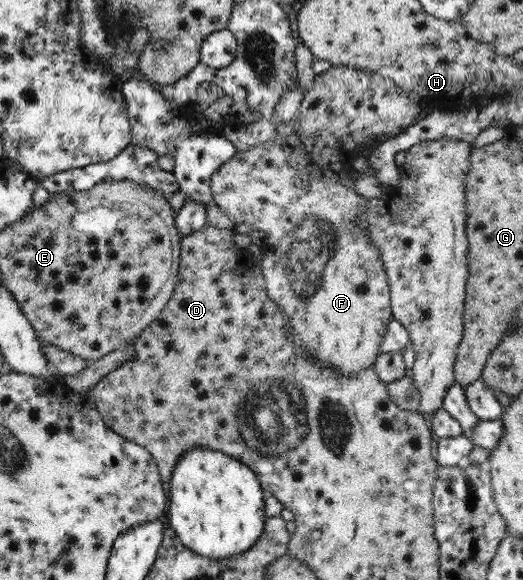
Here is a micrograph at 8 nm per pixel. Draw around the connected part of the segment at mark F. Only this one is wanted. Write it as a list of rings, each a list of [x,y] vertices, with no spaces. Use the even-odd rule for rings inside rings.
[[[336,66],[329,67],[325,72],[315,75],[312,86],[308,88],[302,95],[302,101],[298,105],[298,110],[295,114],[296,123],[294,123],[294,131],[288,136],[281,137],[280,140],[270,139],[264,141],[260,145],[250,147],[250,149],[237,150],[234,156],[228,161],[221,164],[209,178],[209,189],[212,200],[216,202],[216,206],[234,222],[235,229],[242,225],[250,226],[253,229],[253,234],[260,246],[263,256],[261,257],[260,274],[265,283],[265,290],[270,301],[274,302],[280,313],[289,321],[289,330],[293,332],[295,341],[300,341],[304,353],[310,353],[310,359],[336,369],[340,375],[356,375],[360,373],[360,369],[374,364],[376,357],[380,352],[380,343],[384,337],[386,326],[391,318],[391,310],[389,306],[389,286],[387,277],[385,276],[381,260],[380,249],[376,245],[372,245],[372,241],[366,235],[366,229],[356,225],[356,216],[364,214],[364,197],[356,193],[354,189],[354,178],[356,173],[351,165],[351,160],[358,157],[356,148],[360,144],[366,144],[368,137],[386,136],[388,139],[396,135],[398,132],[405,130],[410,125],[413,125],[414,120],[418,120],[419,106],[409,99],[407,95],[400,92],[399,87],[392,83],[392,80],[384,78],[381,74],[364,73],[353,67]]]

